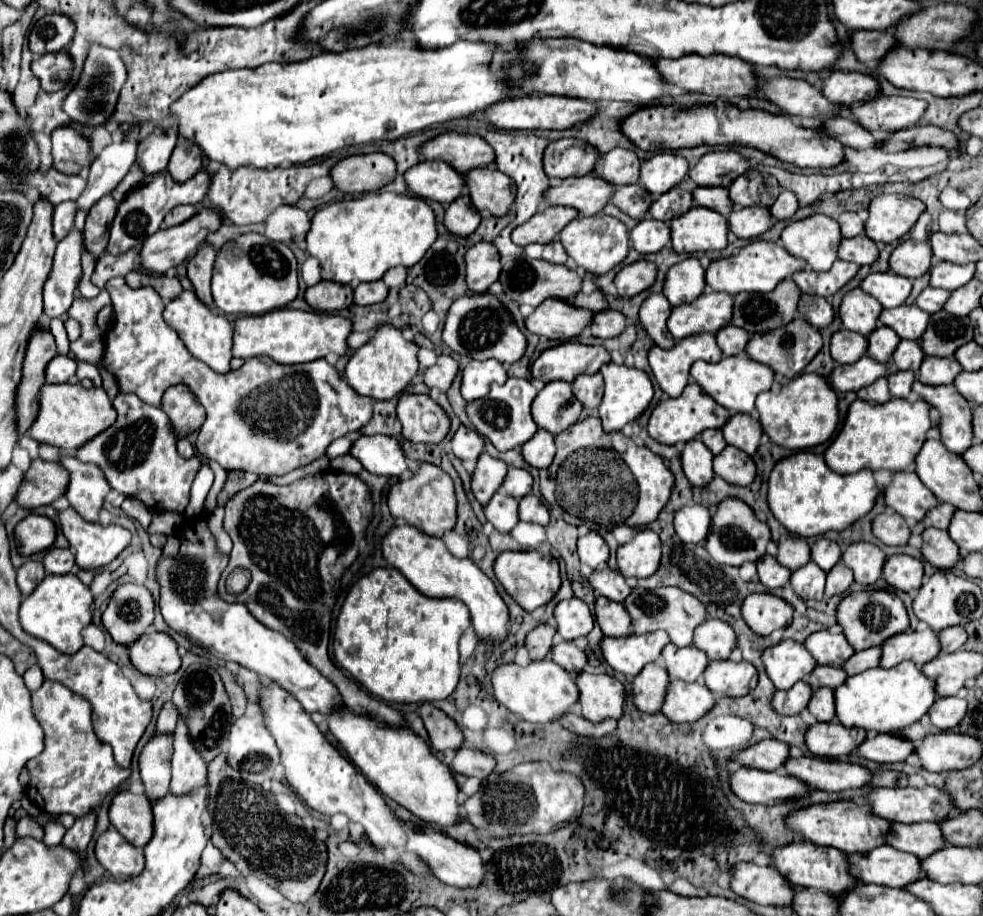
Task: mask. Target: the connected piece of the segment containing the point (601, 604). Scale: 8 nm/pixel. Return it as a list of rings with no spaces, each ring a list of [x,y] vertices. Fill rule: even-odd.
[[[598,596],[596,600],[596,620],[604,632],[604,636],[630,636],[632,622],[626,614],[626,608],[618,602],[610,602],[608,598]]]

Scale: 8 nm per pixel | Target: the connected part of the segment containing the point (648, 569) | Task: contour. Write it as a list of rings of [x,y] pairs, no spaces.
[[[642,528],[632,542],[618,548],[618,570],[622,576],[648,578],[660,566],[660,538],[654,530]]]

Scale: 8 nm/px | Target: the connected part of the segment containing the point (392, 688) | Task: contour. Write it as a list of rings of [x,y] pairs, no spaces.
[[[376,568],[360,578],[338,616],[334,658],[372,696],[396,704],[446,700],[460,678],[458,640],[470,626],[464,602],[420,594],[396,568]]]

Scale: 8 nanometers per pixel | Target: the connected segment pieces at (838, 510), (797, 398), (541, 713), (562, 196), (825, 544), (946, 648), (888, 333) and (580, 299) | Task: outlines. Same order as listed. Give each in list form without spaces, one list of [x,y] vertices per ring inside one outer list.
[[[796,452],[780,460],[774,466],[768,482],[768,504],[772,514],[780,524],[802,538],[850,528],[874,508],[878,494],[880,488],[872,476],[872,470],[842,476],[828,468],[824,456],[812,452]]]
[[[800,374],[792,378],[780,392],[762,392],[756,400],[756,410],[760,414],[760,424],[770,440],[778,446],[790,450],[806,450],[824,444],[832,438],[838,428],[838,396],[834,388],[818,374]]]
[[[550,658],[532,662],[526,668],[518,664],[502,664],[494,670],[492,684],[494,684],[496,700],[526,722],[546,724],[558,720],[578,702],[578,686],[574,678]]]
[[[596,176],[566,178],[562,180],[562,184],[546,192],[546,204],[548,206],[572,206],[582,216],[594,216],[604,210],[614,190],[616,186],[610,186]]]
[[[820,538],[814,546],[812,546],[812,560],[822,566],[824,572],[828,572],[832,566],[836,566],[842,558],[842,548],[840,544],[828,540],[828,538]]]
[[[952,626],[952,628],[946,628],[938,634],[940,638],[940,644],[942,644],[942,652],[956,652],[960,650],[964,644],[966,644],[966,630],[964,626]]]
[[[880,326],[868,336],[868,342],[870,342],[868,344],[868,356],[878,360],[878,362],[888,362],[896,350],[900,338],[888,326]]]
[[[592,292],[592,294],[578,294],[574,298],[574,306],[580,306],[580,308],[586,308],[586,310],[592,310],[594,314],[596,312],[602,312],[602,310],[608,310],[608,300],[602,292]]]

